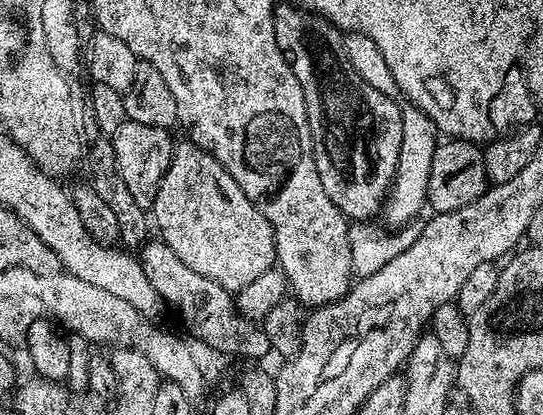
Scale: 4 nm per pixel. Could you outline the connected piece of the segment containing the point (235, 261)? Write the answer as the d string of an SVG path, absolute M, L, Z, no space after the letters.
M189 142L175 143L168 170L156 190L152 220L158 223L157 235L172 246L184 266L220 282L231 294L275 267L278 259L274 227L268 218L256 210L236 178L212 153Z

